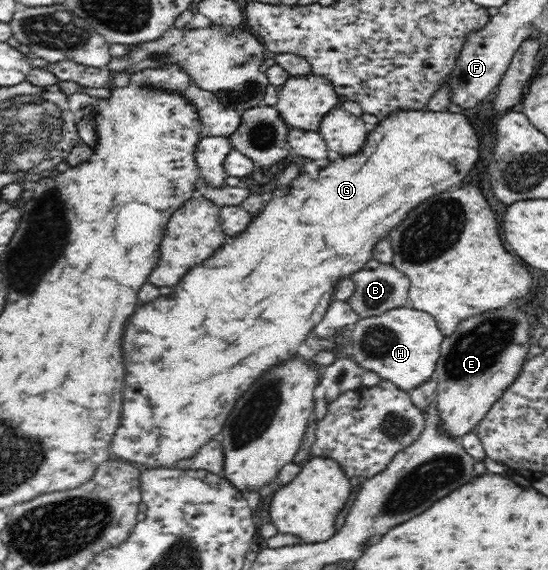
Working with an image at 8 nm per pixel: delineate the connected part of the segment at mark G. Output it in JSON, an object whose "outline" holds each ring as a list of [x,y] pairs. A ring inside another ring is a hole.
{"outline":[[[424,109],[417,110],[417,112],[395,111],[387,118],[382,119],[377,127],[370,131],[361,154],[333,160],[327,168],[321,169],[317,182],[313,182],[307,174],[301,173],[293,180],[291,192],[274,191],[267,198],[269,204],[263,208],[263,212],[257,218],[252,218],[253,222],[243,231],[243,234],[239,233],[236,237],[229,238],[225,246],[221,248],[221,252],[217,252],[213,258],[209,258],[209,262],[189,270],[185,274],[185,278],[175,286],[173,296],[159,298],[155,302],[141,306],[129,320],[129,326],[125,326],[125,338],[123,338],[125,346],[123,348],[125,348],[127,374],[125,374],[125,390],[123,390],[123,410],[121,410],[121,424],[115,432],[110,452],[123,460],[145,464],[151,469],[171,468],[179,460],[195,456],[201,446],[212,438],[218,437],[235,406],[235,400],[239,400],[241,394],[261,376],[259,372],[269,370],[277,362],[285,362],[299,352],[299,346],[309,335],[312,335],[314,326],[325,316],[330,304],[329,298],[331,298],[331,293],[335,292],[335,286],[339,279],[361,270],[363,264],[372,258],[373,250],[375,250],[373,246],[377,244],[377,240],[383,238],[395,226],[401,225],[405,216],[412,212],[417,204],[425,202],[427,198],[431,198],[435,194],[445,192],[449,186],[455,187],[455,184],[459,184],[480,158],[479,144],[481,141],[477,138],[475,130],[471,128],[467,117],[461,113],[427,112]]]}

